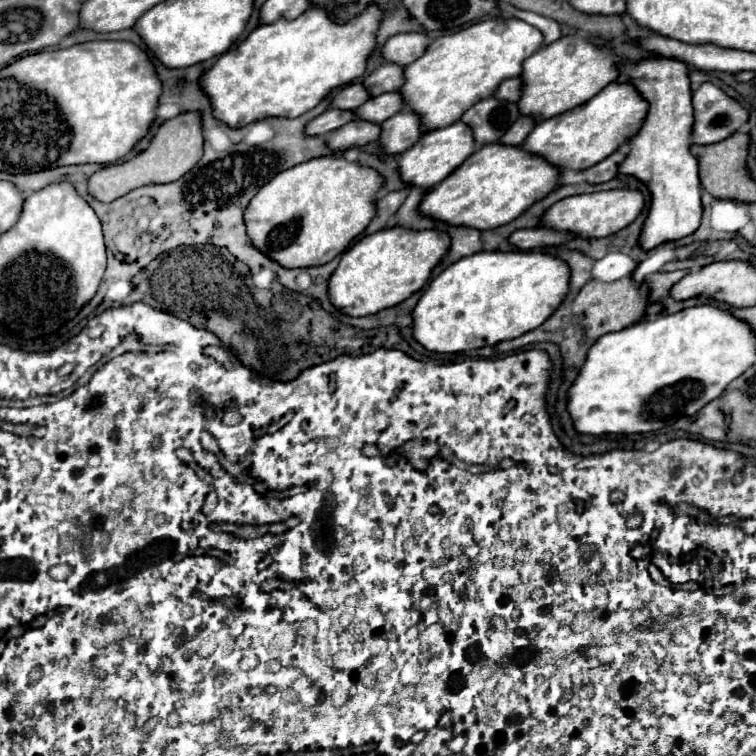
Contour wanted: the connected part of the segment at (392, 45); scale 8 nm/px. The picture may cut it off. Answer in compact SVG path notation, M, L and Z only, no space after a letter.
M417 32L397 34L383 44L381 56L385 62L407 66L411 64L411 60L417 60L425 52L427 44L429 44L429 38L425 34L417 34Z

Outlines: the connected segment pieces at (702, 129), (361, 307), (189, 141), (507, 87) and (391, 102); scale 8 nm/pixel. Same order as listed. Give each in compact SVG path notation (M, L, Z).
M701 84L699 90L693 92L693 144L713 144L731 136L739 126L747 122L747 110L729 98L715 84Z
M387 228L363 236L347 252L329 278L329 302L347 316L371 316L385 308L397 306L413 292L421 290L435 264L447 252L447 234L439 230L405 230Z
M185 112L185 114L179 114L179 116L163 122L157 128L155 136L151 138L147 150L139 152L135 158L97 170L87 182L87 192L93 198L97 198L99 202L111 202L141 186L175 182L199 162L201 154L203 154L201 116L197 112Z
M509 78L509 80L503 80L497 90L495 90L495 98L497 100L505 100L505 102L517 102L519 100L519 94L521 94L521 80L519 78Z
M387 92L383 96L369 98L355 110L355 114L359 120L381 124L383 120L387 120L387 116L393 116L395 112L401 110L403 110L403 100L399 100L399 92Z

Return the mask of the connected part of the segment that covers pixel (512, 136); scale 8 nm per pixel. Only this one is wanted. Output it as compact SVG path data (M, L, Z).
M519 116L519 120L501 136L499 142L505 144L505 146L519 146L525 140L525 136L531 132L531 128L535 124L537 122L531 120L531 118L527 118L527 116Z

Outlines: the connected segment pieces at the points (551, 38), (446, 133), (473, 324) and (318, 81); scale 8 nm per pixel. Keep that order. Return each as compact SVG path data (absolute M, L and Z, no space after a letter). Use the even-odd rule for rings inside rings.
M499 2L499 6L501 6L501 10L503 10L505 16L513 16L538 28L544 35L542 47L554 42L561 37L560 24L555 20L545 18L544 16L540 16L539 14L530 11L517 9L506 2Z
M455 122L451 126L431 130L431 132L423 134L411 148L407 148L399 156L397 170L401 174L401 180L409 186L429 190L429 188L437 186L443 178L447 178L457 166L461 166L467 156L473 154L473 144L475 142L471 136L471 128L467 128L467 124L463 124L463 122Z
M477 252L447 266L421 294L413 318L413 338L429 352L453 354L495 346L503 340L513 340L529 330L535 330L561 304L569 288L569 266L563 260L537 252Z
M375 6L361 12L347 24L335 24L325 10L309 8L295 20L279 20L275 24L255 28L241 44L227 50L217 62L199 78L199 88L211 100L213 116L229 128L243 128L265 118L297 118L315 108L333 88L351 84L365 72L365 62L375 48L375 30L381 20L381 10Z

